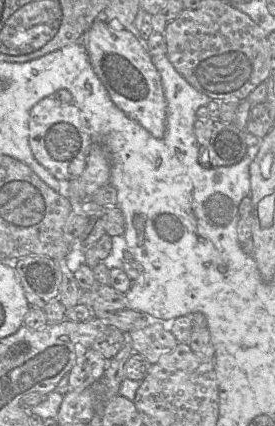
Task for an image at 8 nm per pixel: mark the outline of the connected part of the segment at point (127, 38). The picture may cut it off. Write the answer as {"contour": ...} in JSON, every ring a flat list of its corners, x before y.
{"contour":[[96,20,82,38,93,71,110,98,129,118,139,123,155,138,162,138,166,128,166,99,161,77,145,45,118,21]]}

